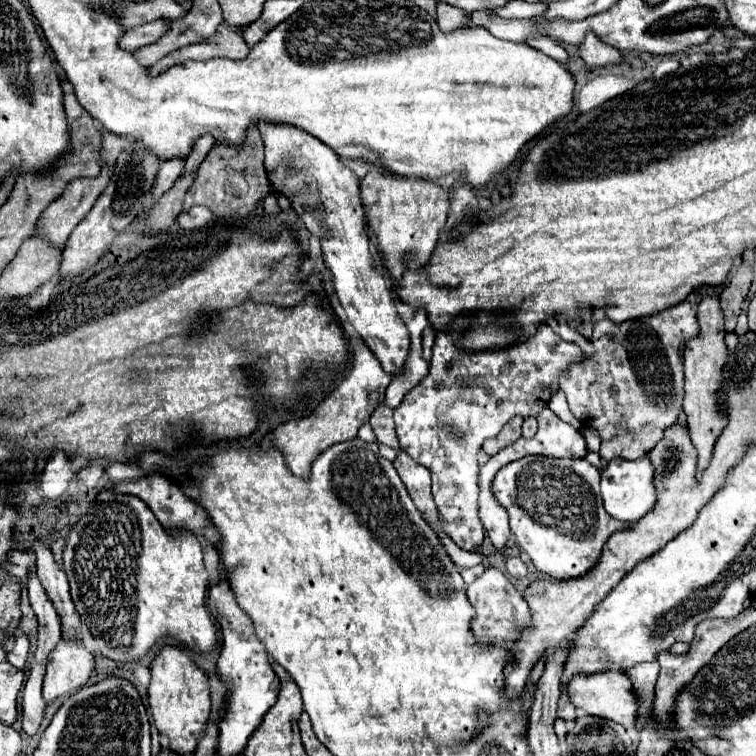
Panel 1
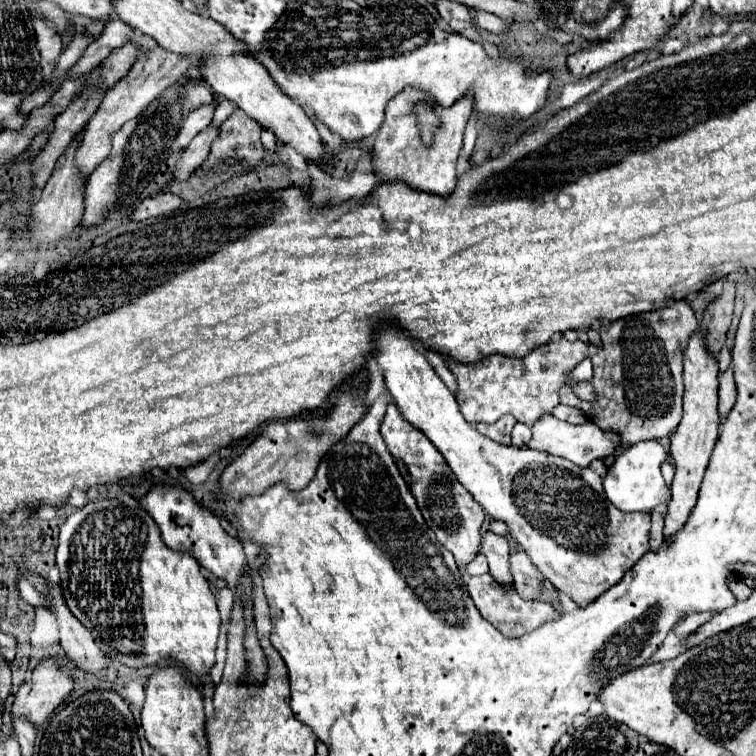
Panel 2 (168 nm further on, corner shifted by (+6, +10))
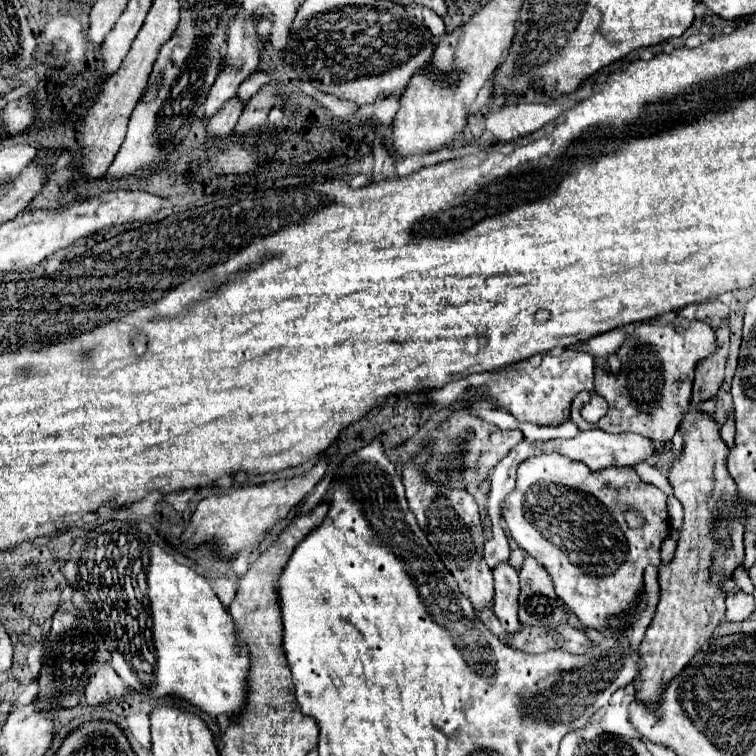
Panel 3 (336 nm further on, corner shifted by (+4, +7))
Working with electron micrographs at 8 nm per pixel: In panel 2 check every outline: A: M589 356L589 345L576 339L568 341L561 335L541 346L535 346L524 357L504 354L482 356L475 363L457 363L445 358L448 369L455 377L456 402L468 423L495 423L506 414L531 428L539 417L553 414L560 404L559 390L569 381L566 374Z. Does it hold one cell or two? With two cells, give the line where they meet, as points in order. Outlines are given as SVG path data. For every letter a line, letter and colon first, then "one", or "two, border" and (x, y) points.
A: one

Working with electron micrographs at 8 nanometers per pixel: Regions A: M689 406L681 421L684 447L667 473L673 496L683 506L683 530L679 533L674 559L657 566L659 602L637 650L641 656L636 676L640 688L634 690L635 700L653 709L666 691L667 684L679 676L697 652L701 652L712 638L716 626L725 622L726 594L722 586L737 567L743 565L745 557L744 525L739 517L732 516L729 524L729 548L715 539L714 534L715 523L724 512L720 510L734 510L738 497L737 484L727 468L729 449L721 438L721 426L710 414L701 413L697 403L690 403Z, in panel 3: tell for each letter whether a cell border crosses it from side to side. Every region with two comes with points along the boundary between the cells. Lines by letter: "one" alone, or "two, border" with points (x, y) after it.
A: one

